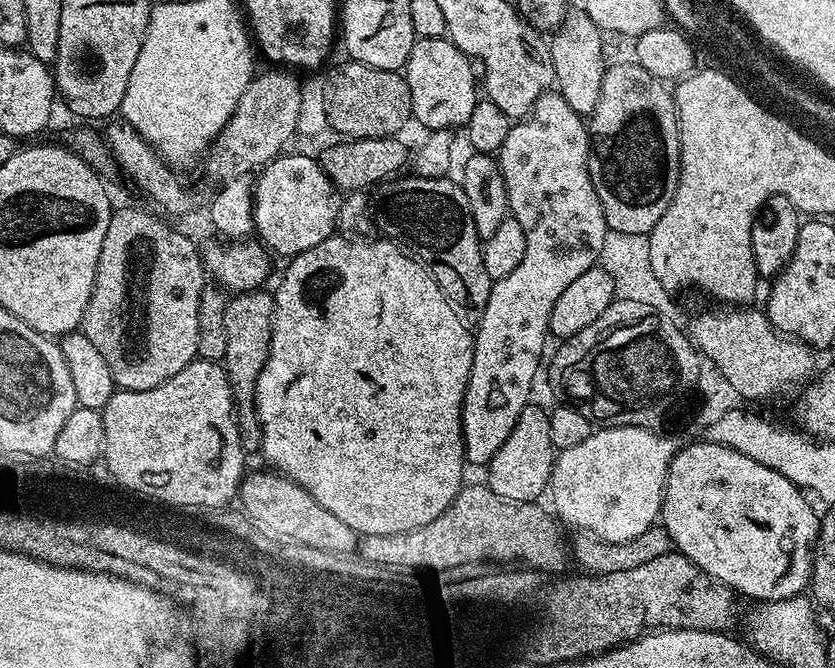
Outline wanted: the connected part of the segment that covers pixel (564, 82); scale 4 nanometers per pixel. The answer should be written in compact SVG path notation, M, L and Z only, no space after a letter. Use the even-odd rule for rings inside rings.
M582 10L569 11L555 29L551 37L552 61L556 75L555 87L561 96L574 106L574 110L581 114L591 114L600 101L602 80L606 59L604 60L604 40L600 25L595 24ZM601 36L601 37L600 37Z

